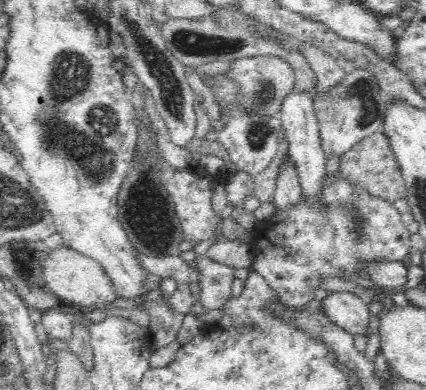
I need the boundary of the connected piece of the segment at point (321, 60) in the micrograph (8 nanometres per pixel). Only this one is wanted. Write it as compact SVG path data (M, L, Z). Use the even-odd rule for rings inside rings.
M302 41L299 50L305 55L307 62L317 75L318 83L315 93L327 94L331 92L331 88L337 88L339 84L343 84L348 73L343 71L342 64L331 55Z

